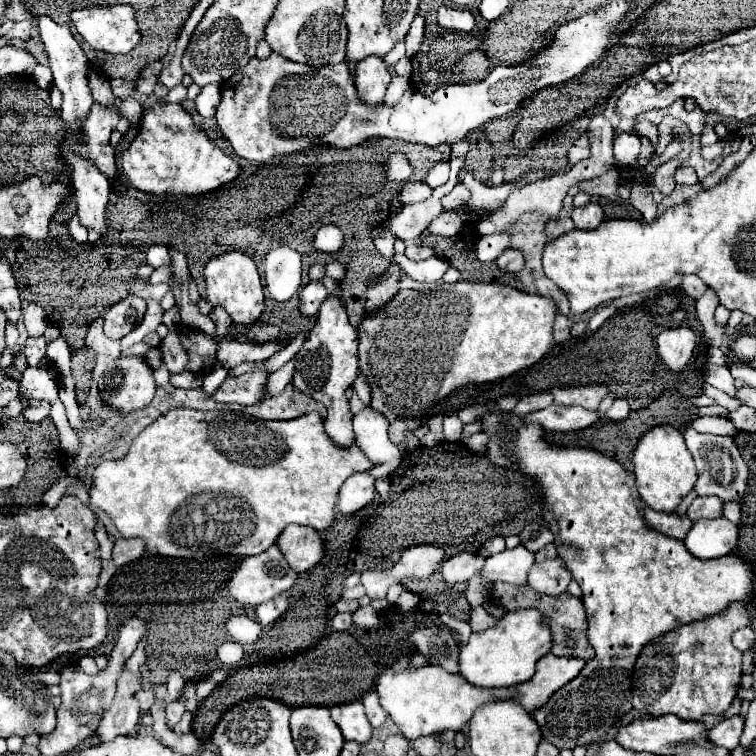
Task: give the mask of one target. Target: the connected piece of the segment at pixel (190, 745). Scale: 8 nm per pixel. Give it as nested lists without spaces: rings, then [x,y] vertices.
[[[159,701],[153,703],[151,711],[149,711],[155,719],[153,723],[153,729],[161,735],[159,741],[163,741],[163,745],[167,745],[169,749],[181,753],[181,755],[191,755],[191,753],[197,753],[203,749],[203,743],[195,737],[195,733],[185,733],[185,735],[177,735],[175,731],[169,731],[167,725],[165,725],[165,709],[163,705],[159,705]]]

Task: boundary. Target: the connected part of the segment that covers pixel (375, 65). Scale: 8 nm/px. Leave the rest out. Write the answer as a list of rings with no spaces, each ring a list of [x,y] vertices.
[[[369,55],[355,65],[357,93],[369,105],[377,105],[385,99],[385,89],[387,89],[391,77],[393,75],[391,75],[387,63],[383,61],[383,57]]]

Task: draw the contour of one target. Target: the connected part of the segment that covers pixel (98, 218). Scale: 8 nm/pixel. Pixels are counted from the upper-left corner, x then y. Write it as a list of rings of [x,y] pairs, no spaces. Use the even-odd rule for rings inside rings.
[[[67,153],[67,157],[73,169],[71,183],[75,187],[77,197],[77,217],[85,229],[105,237],[107,235],[105,207],[109,201],[109,179],[97,169],[93,169],[89,161],[81,161],[71,153]]]

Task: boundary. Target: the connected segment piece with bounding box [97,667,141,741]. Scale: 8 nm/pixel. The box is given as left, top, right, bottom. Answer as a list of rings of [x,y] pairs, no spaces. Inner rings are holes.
[[[123,667],[123,673],[117,679],[117,693],[111,707],[105,711],[97,735],[101,741],[111,741],[113,737],[127,735],[139,719],[139,701],[135,693],[141,689],[139,675],[129,673]]]

